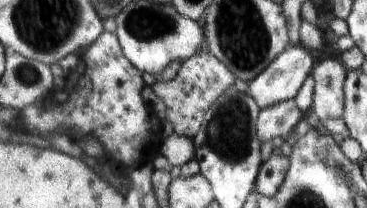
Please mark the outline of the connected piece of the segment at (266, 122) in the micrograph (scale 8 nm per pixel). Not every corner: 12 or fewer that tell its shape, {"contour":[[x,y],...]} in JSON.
{"contour":[[297,101],[261,111],[261,141],[285,141],[305,115]]}

